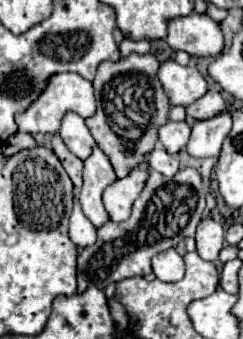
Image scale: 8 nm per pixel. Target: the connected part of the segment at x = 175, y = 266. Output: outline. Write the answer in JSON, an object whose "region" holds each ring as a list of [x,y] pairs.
{"region":[[[175,248],[157,254],[151,262],[153,262],[153,272],[155,272],[155,276],[157,276],[159,280],[163,280],[163,282],[177,282],[177,280],[183,278],[183,274],[185,274],[183,258],[175,252]]]}

